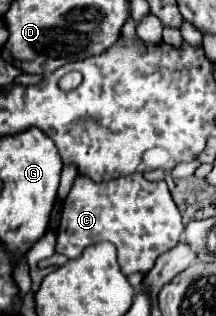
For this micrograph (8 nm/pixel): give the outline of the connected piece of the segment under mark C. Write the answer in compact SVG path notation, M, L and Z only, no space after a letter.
M133 173L113 181L95 183L77 175L71 193L63 201L61 223L57 231L57 253L77 259L87 245L109 241L117 247L121 271L149 271L157 257L181 241L181 213L167 189L165 181L151 183L143 175Z

